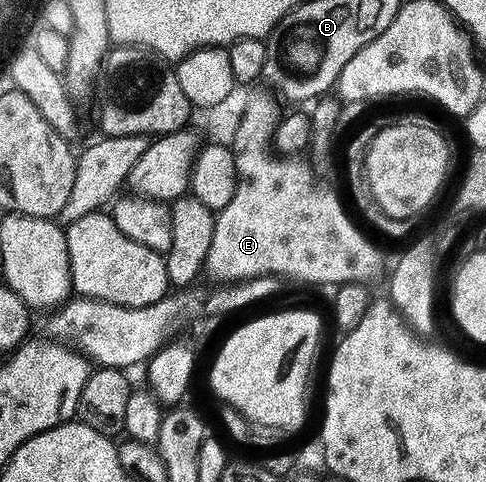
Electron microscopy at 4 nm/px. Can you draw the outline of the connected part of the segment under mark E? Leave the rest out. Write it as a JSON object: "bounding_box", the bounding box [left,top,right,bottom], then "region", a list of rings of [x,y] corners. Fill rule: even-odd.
{"bounding_box":[205,92,383,286],"region":[[[267,92],[250,93],[240,125],[237,126],[235,140],[229,145],[235,153],[239,185],[233,198],[229,198],[229,206],[218,209],[215,217],[213,242],[209,246],[205,265],[206,275],[211,275],[220,285],[237,284],[257,279],[258,276],[277,276],[330,286],[371,282],[383,268],[378,250],[347,217],[342,202],[325,185],[315,181],[316,169],[306,159],[278,155],[273,151],[272,140],[281,119],[280,101],[271,100],[272,93]]]}

